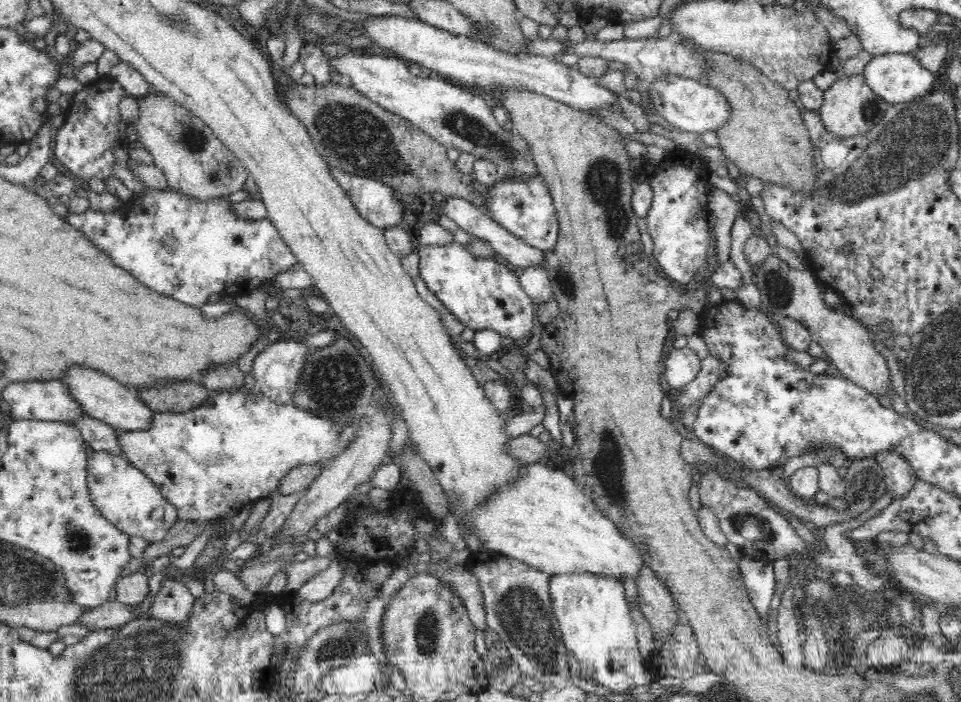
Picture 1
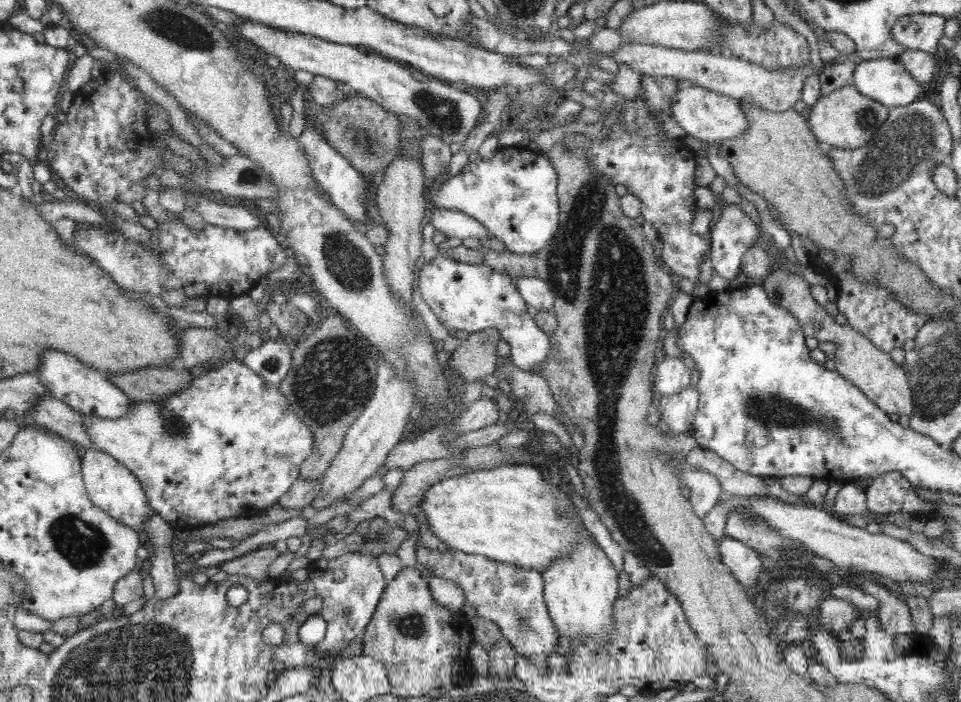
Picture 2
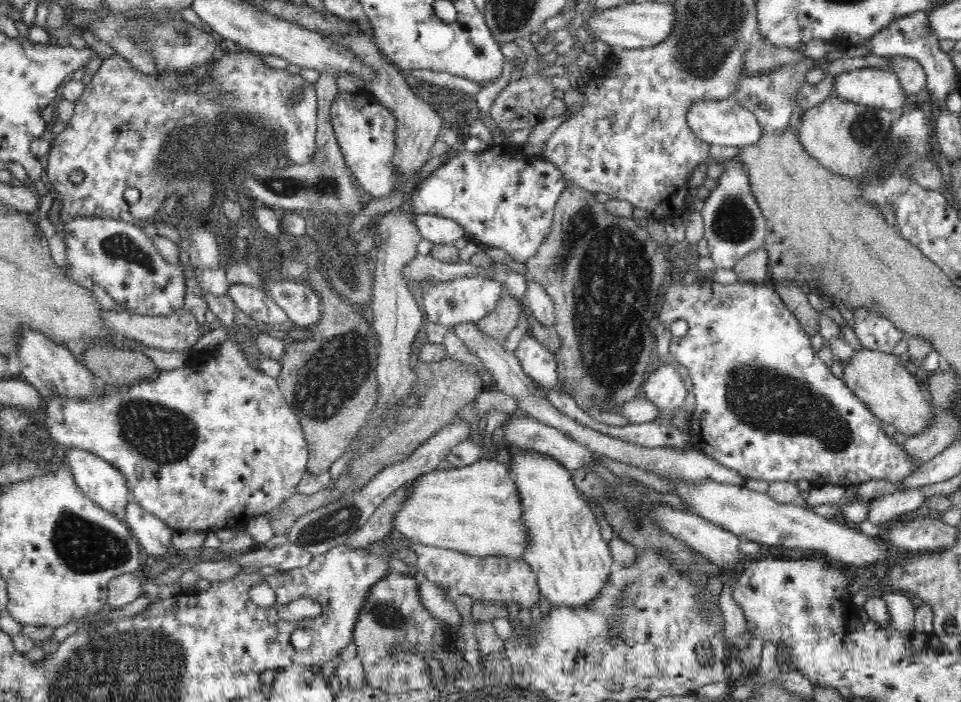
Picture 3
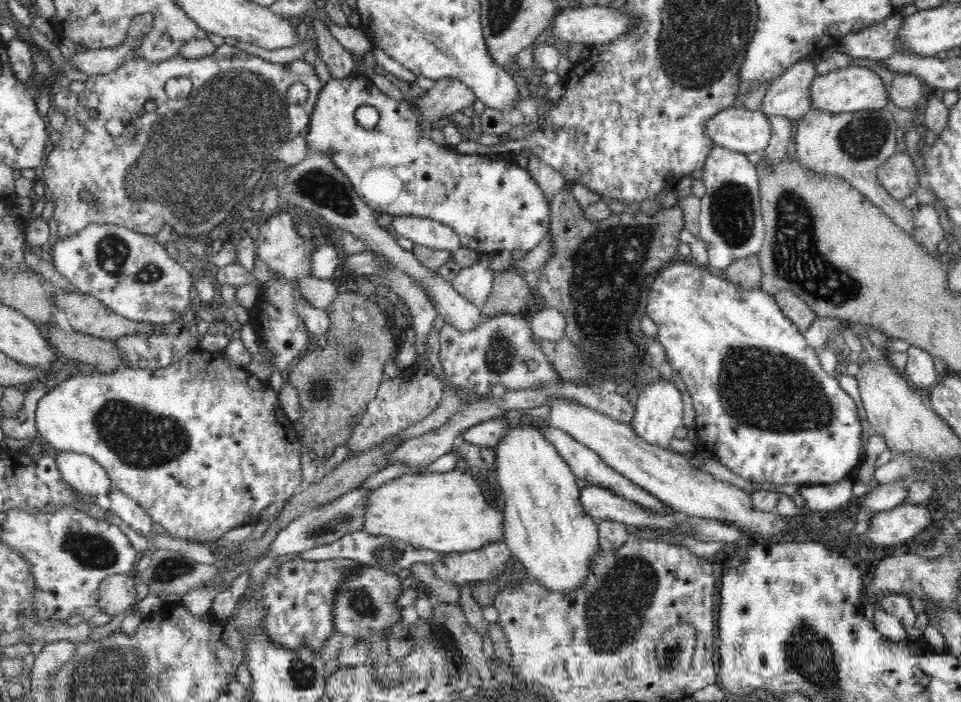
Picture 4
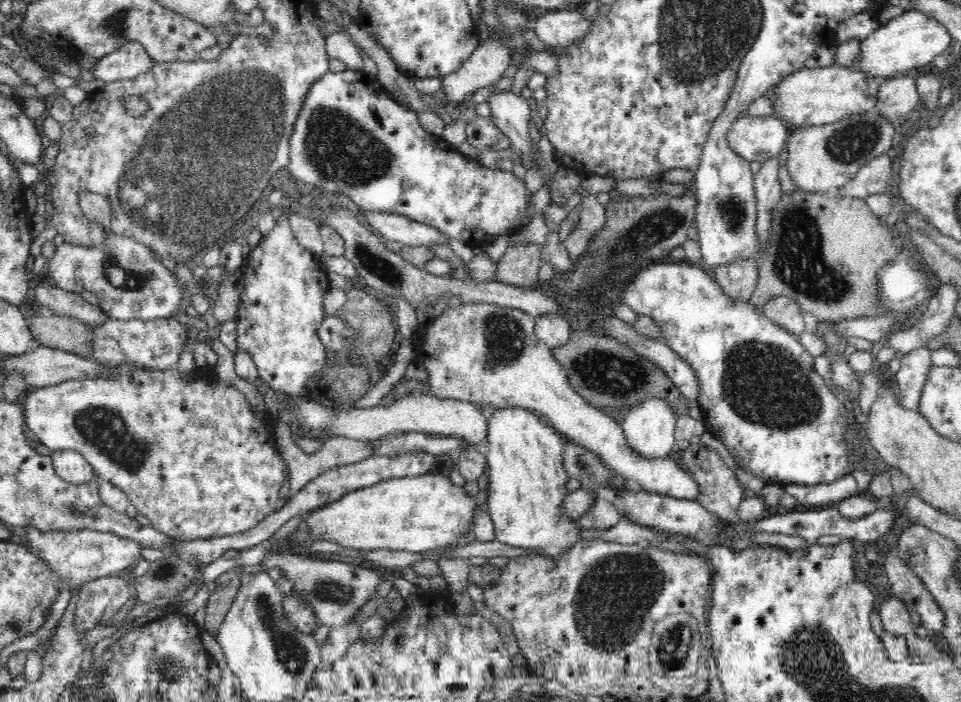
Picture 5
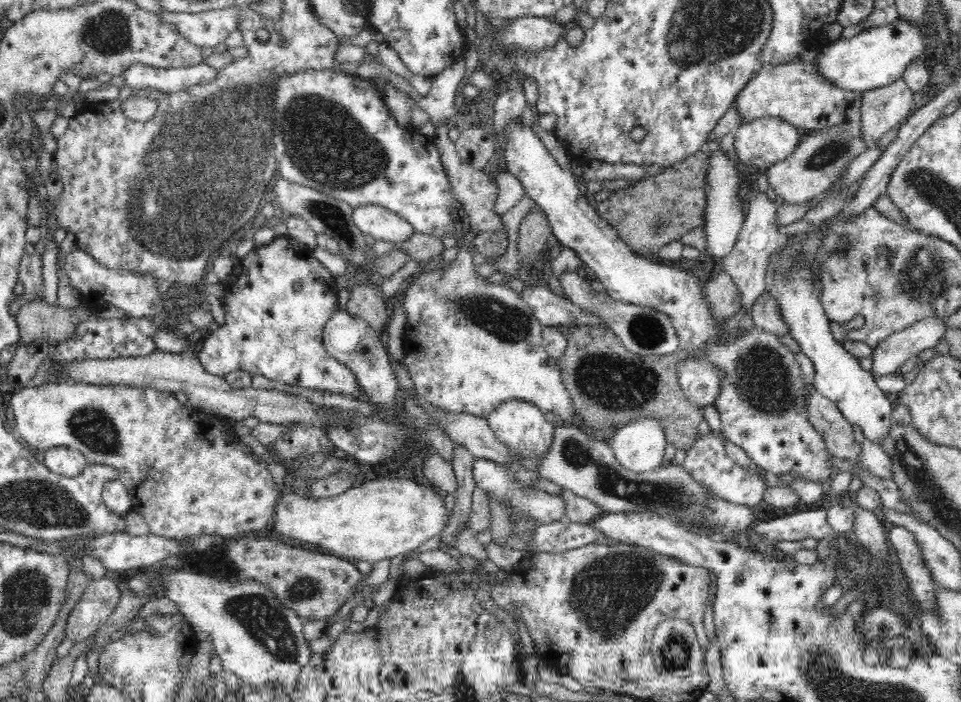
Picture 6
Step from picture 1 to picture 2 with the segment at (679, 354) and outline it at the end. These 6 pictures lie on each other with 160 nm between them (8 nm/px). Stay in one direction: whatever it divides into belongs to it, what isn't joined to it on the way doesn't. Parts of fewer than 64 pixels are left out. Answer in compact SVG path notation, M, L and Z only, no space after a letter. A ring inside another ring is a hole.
M666 356L663 362L657 364L653 378L653 389L658 397L678 394L690 384L692 370L686 366L681 356Z

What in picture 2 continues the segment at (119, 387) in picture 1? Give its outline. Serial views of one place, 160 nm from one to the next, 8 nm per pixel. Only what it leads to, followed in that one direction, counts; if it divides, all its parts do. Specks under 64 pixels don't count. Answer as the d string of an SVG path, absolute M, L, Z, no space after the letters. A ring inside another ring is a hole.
M48 352L37 374L40 381L50 389L50 396L65 402L86 417L118 420L131 414L133 400L119 388L119 385L110 381L105 373L86 366L68 354Z

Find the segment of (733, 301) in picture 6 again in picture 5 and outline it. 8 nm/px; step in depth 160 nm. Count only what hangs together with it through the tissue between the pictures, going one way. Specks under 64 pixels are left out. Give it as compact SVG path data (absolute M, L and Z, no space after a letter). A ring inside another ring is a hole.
M756 258L731 262L714 268L716 281L728 296L750 301L758 284L759 267Z

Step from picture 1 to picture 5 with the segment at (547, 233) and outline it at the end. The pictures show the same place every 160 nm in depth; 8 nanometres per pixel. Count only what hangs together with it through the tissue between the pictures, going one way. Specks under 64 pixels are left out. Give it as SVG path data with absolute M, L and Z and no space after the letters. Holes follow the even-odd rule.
M346 69L342 72L328 71L318 82L312 86L310 94L304 102L304 108L300 112L300 116L295 125L294 135L290 139L290 162L286 167L291 176L300 183L316 185L328 191L336 191L336 193L344 193L354 207L362 211L372 211L390 214L401 214L413 221L423 222L428 226L435 226L436 229L444 231L448 237L460 238L466 241L472 248L486 248L488 244L492 244L496 238L502 236L510 237L524 230L530 224L530 206L534 204L532 194L526 188L526 182L509 171L501 168L484 168L479 164L477 158L471 158L459 150L454 150L442 138L427 132L420 123L418 112L413 111L410 106L402 105L396 98L390 97L379 82L378 79L370 74L366 74L363 69Z

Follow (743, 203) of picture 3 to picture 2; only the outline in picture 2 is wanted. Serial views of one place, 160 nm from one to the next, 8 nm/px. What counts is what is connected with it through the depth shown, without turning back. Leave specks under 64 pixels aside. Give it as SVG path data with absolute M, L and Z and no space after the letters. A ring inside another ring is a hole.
M728 204L728 206L722 208L722 214L709 235L711 237L713 273L727 281L734 280L742 270L741 256L748 247L753 244L761 244L768 247L770 244L762 237L760 228L756 226L756 223L743 211L739 204Z

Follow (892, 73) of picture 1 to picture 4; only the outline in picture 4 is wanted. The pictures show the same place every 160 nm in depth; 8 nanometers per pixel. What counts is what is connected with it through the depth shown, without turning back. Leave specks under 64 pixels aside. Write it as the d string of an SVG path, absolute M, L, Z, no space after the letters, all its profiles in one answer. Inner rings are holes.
M850 65L826 76L816 76L812 82L812 109L836 113L878 110L885 109L890 99L890 91L884 80L868 67Z

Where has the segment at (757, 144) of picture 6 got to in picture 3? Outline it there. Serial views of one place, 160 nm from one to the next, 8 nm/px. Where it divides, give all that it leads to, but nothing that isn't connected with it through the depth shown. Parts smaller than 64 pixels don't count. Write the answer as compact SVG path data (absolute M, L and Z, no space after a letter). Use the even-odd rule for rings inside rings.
M732 96L723 99L697 99L688 107L686 116L686 123L692 133L710 146L748 146L760 140L763 132L754 114Z

